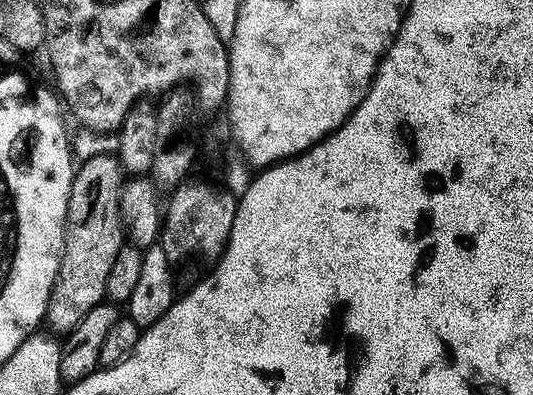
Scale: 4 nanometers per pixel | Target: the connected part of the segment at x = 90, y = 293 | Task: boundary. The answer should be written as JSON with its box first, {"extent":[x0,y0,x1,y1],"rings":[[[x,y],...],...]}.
{"extent":[45,154,130,334],"rings":[[[107,154],[92,158],[74,169],[74,181],[68,202],[68,218],[66,219],[66,241],[62,251],[62,261],[54,289],[48,302],[45,323],[50,324],[49,331],[54,334],[69,334],[106,300],[108,290],[108,274],[120,256],[120,250],[127,243],[128,236],[124,231],[124,190],[126,179],[130,173],[122,168],[117,157]]]}

